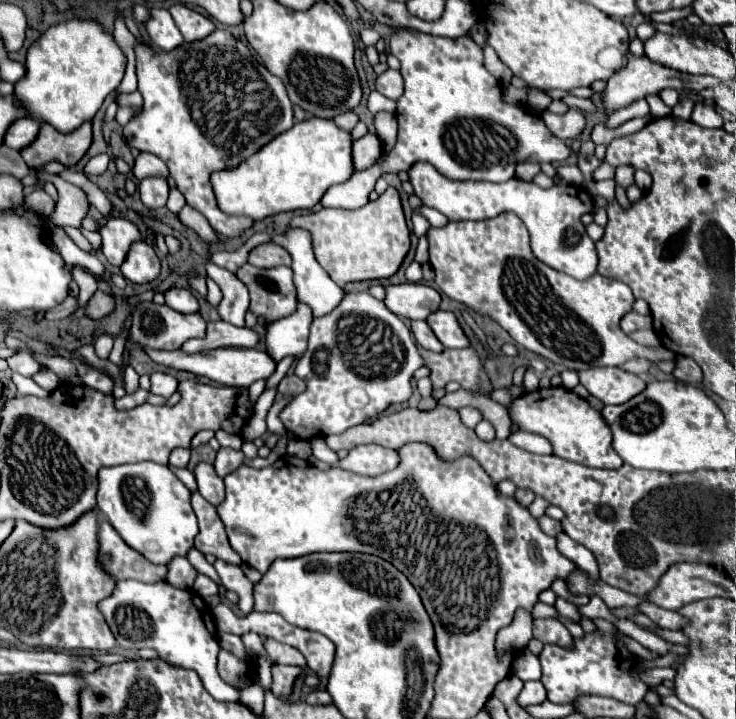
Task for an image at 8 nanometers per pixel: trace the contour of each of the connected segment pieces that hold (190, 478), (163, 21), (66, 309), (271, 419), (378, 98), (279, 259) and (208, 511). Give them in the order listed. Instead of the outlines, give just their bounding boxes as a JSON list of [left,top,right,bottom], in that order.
[[171,468,197,490],[145,8,183,50],[45,296,79,320],[267,400,287,432],[367,92,395,114],[249,242,291,268],[191,492,241,564]]

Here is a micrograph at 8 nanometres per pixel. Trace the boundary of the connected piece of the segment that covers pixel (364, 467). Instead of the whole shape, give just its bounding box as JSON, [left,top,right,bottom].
[339,444,399,476]

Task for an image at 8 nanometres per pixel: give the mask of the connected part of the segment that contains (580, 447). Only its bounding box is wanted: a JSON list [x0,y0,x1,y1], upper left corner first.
[507,388,623,468]

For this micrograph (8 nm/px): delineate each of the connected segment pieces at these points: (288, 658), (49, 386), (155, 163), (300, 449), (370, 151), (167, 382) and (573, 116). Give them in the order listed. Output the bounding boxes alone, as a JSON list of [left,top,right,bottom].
[[263,638,307,666],[33,370,61,392],[133,152,176,188],[287,440,311,458],[353,134,381,172],[151,372,177,398],[543,108,585,140]]

